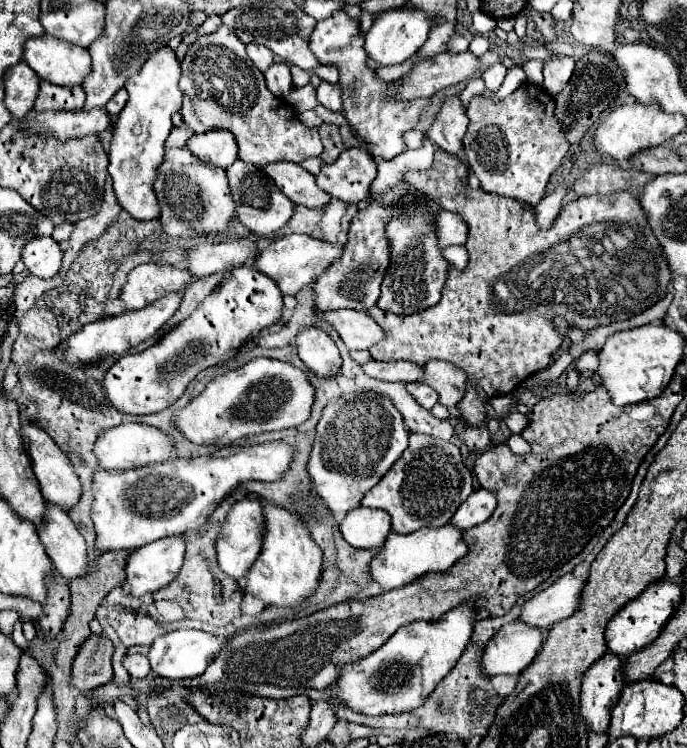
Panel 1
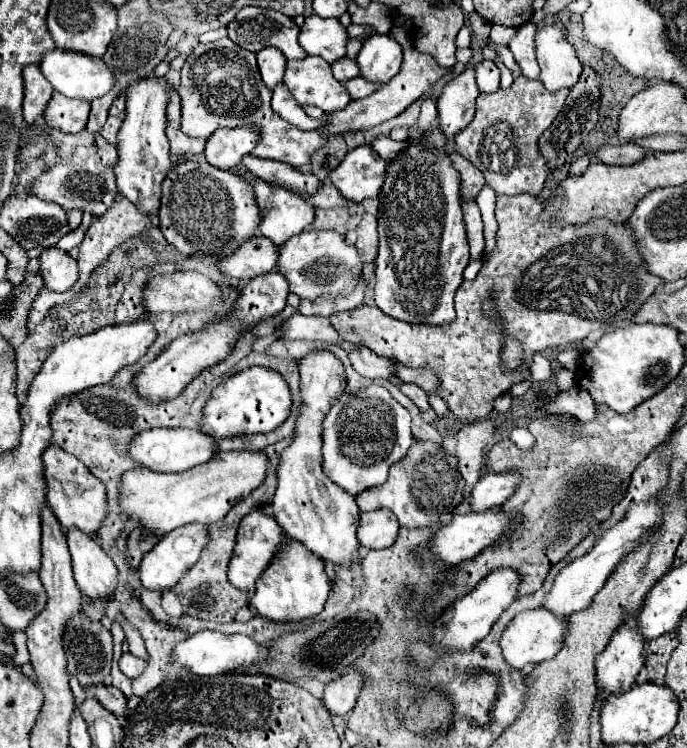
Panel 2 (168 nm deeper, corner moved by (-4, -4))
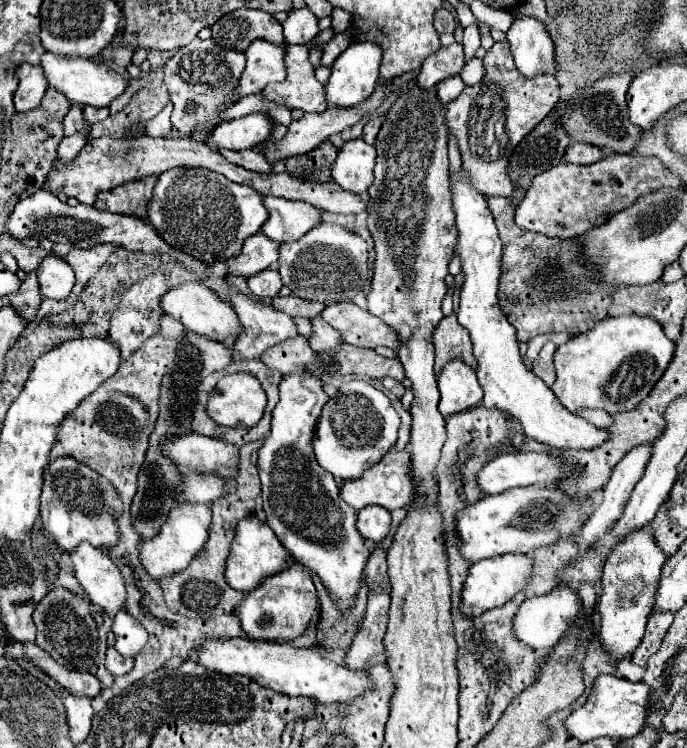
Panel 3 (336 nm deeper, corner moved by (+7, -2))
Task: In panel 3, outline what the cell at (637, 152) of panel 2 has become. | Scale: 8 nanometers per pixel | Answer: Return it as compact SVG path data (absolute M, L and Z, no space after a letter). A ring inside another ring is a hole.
M574 142L566 148L564 152L564 160L570 162L570 164L592 164L596 160L602 158L602 150L596 148L596 146L590 146L590 144L580 144L580 142Z

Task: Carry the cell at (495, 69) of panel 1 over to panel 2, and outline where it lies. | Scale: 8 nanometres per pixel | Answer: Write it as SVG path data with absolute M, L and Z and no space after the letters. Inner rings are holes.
M483 60L481 64L477 64L475 74L477 74L477 86L481 92L497 92L499 90L499 68L495 66L495 62Z

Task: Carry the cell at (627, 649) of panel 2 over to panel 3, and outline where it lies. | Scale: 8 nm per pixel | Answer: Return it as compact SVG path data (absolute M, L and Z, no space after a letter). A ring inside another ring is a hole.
M638 528L628 532L616 544L616 548L612 548L602 570L602 594L598 602L598 610L602 616L600 640L606 652L610 652L612 660L632 656L632 652L640 644L646 630L646 620L652 614L664 562L666 554L656 544L650 528Z

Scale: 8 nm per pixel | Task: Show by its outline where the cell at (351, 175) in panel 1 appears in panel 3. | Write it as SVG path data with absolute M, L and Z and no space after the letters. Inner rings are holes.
M362 138L348 140L340 148L338 158L332 166L332 180L348 192L364 194L374 180L372 176L374 158L376 158L374 146L366 144Z

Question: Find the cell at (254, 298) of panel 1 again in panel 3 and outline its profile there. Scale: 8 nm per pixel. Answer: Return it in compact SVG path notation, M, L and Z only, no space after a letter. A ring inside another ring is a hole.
M266 268L264 272L248 278L248 286L256 298L274 298L274 296L278 296L278 292L282 288L282 278L280 278L278 270Z

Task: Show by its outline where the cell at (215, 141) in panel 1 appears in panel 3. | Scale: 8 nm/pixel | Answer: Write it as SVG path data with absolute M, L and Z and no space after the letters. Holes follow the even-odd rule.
M252 112L238 120L222 122L216 126L216 132L208 136L208 146L212 150L246 150L254 148L260 142L266 142L272 134L274 118L264 112Z

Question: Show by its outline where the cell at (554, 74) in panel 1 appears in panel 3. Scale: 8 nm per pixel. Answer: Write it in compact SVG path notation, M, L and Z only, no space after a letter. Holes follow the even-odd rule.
M516 16L510 30L506 32L506 38L510 44L514 64L524 76L538 76L544 72L554 74L554 44L542 22L532 16Z

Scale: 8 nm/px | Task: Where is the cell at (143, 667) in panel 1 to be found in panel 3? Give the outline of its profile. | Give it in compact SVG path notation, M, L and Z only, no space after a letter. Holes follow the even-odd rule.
M108 648L106 650L106 670L112 674L112 676L122 676L122 674L128 674L134 666L134 658L126 658L126 656L120 656L116 652L116 648Z

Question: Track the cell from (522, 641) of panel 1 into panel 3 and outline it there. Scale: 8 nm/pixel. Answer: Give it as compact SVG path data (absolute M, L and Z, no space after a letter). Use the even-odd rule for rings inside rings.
M558 586L552 592L538 596L538 598L530 598L524 600L524 604L520 606L518 614L514 616L514 632L516 638L522 640L524 644L538 648L538 650L550 650L554 648L560 638L574 626L574 620L578 618L578 614L582 612L582 600L576 592L572 592L568 586Z

